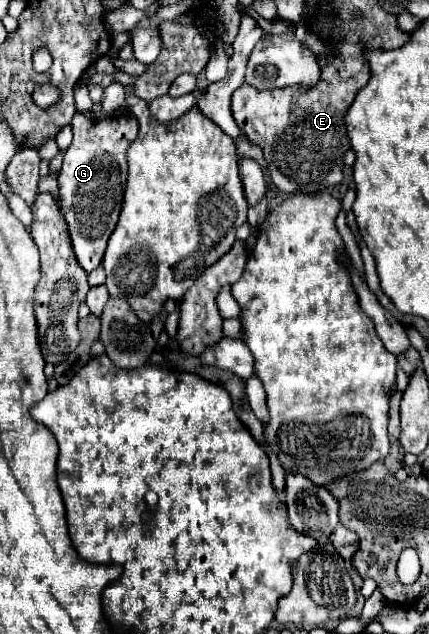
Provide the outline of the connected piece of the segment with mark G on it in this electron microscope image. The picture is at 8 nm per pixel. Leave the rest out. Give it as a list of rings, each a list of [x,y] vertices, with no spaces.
[[[77,113],[71,127],[73,141],[63,155],[63,167],[59,171],[61,213],[69,225],[75,257],[79,265],[91,273],[101,265],[107,241],[119,221],[127,185],[127,147],[135,141],[139,123],[131,113],[107,117],[103,121],[91,121]]]

